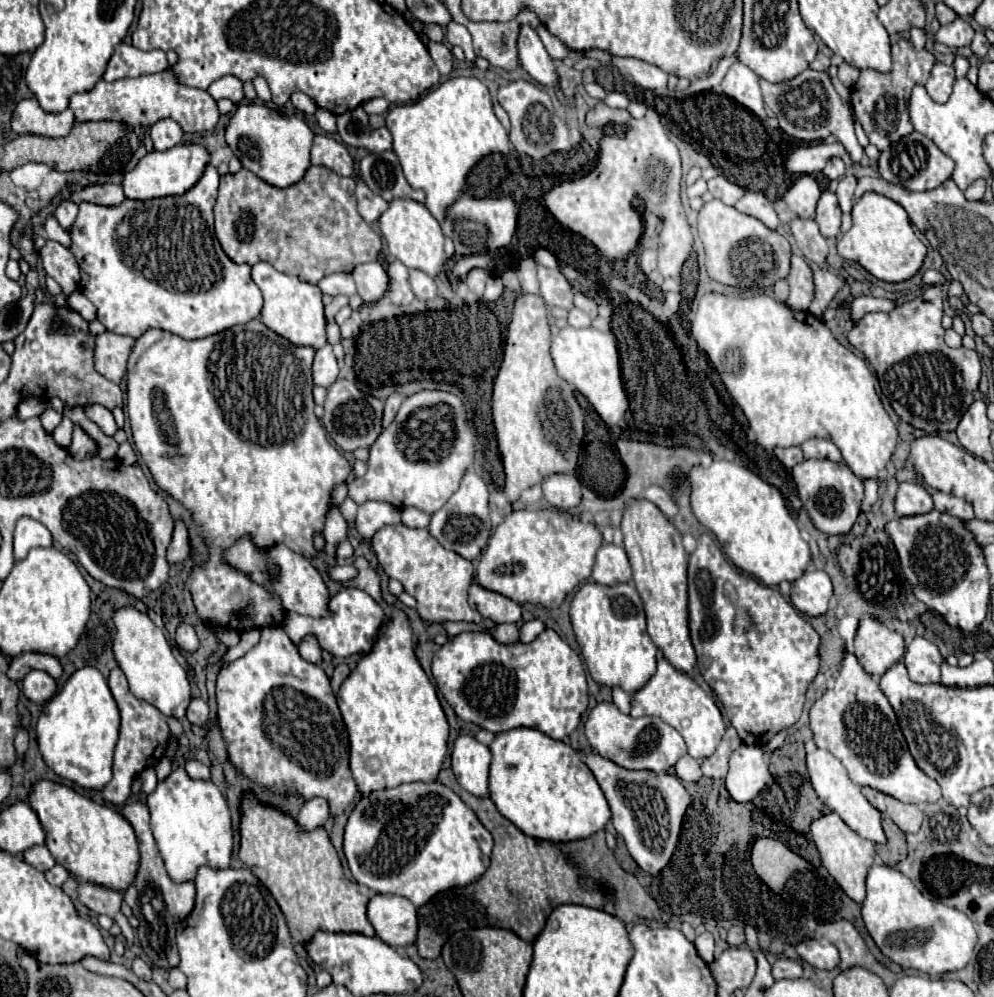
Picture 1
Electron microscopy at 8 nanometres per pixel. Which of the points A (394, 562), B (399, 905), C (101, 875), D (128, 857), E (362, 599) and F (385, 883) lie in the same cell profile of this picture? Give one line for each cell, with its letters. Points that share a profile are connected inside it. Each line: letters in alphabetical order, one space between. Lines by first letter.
A
B
C D
E
F

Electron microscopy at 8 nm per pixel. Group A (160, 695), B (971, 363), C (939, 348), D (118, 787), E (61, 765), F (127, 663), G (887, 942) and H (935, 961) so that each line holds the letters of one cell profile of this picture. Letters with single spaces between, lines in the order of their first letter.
A F
B C
D
E
G H

